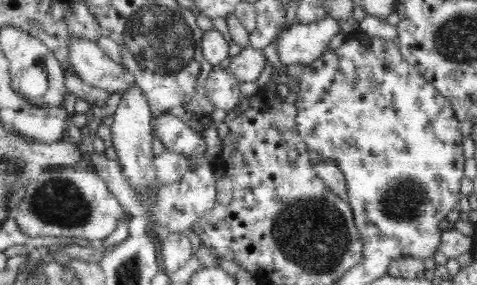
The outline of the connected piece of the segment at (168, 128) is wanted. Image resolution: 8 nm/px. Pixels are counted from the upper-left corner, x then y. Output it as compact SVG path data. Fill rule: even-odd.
M159 114L152 118L153 136L161 140L165 148L182 154L185 158L203 158L207 147L200 132L172 114Z

